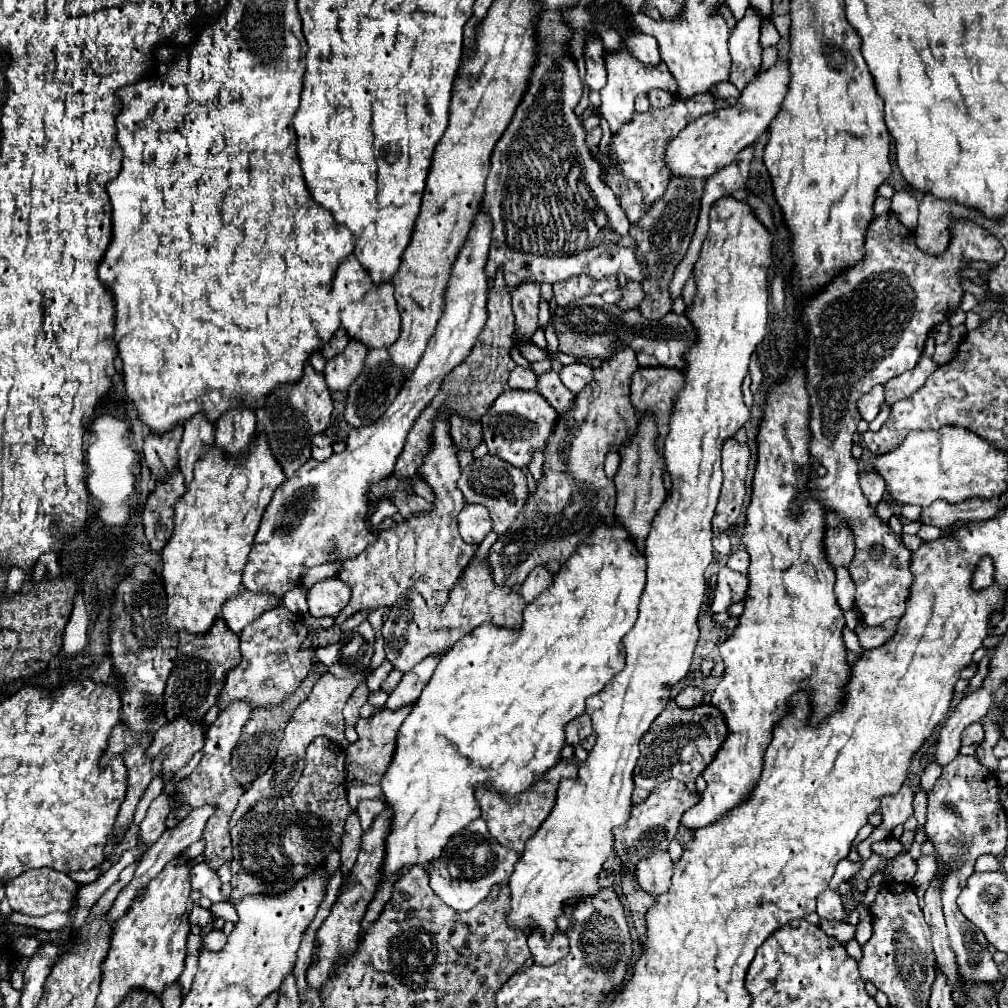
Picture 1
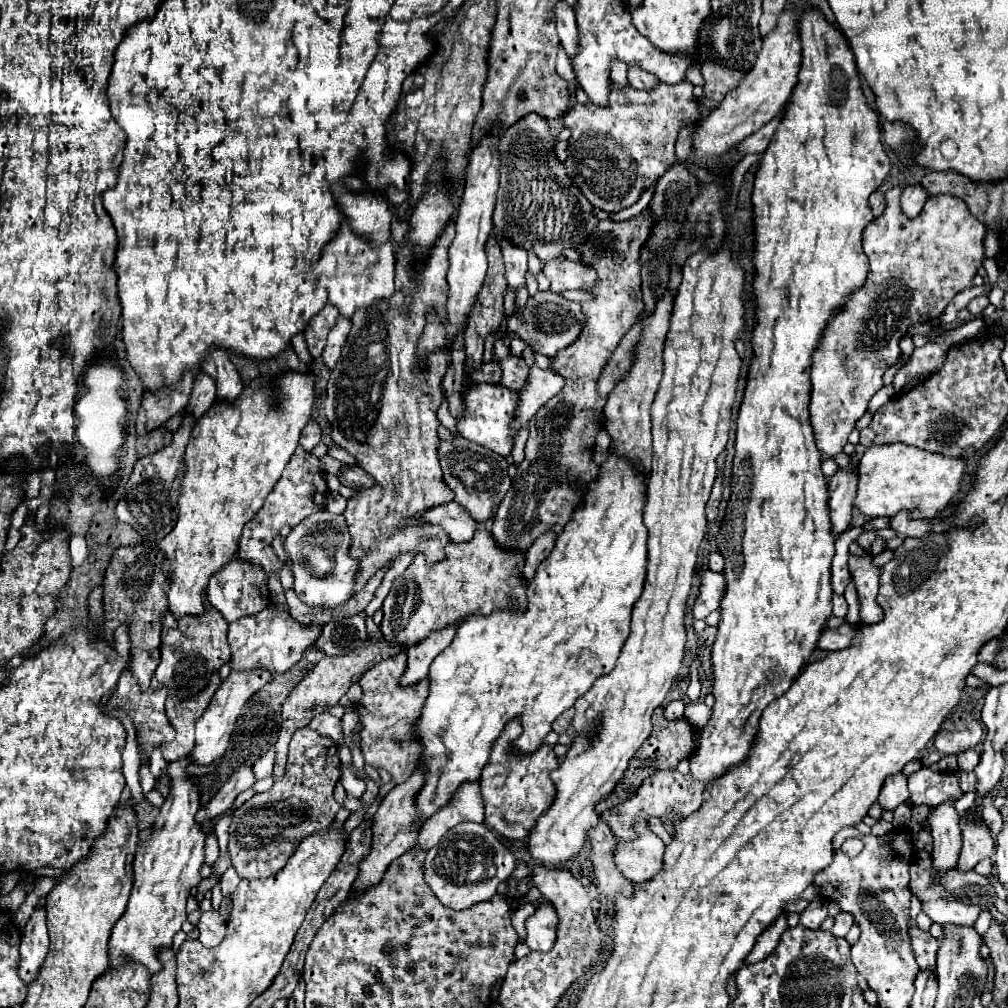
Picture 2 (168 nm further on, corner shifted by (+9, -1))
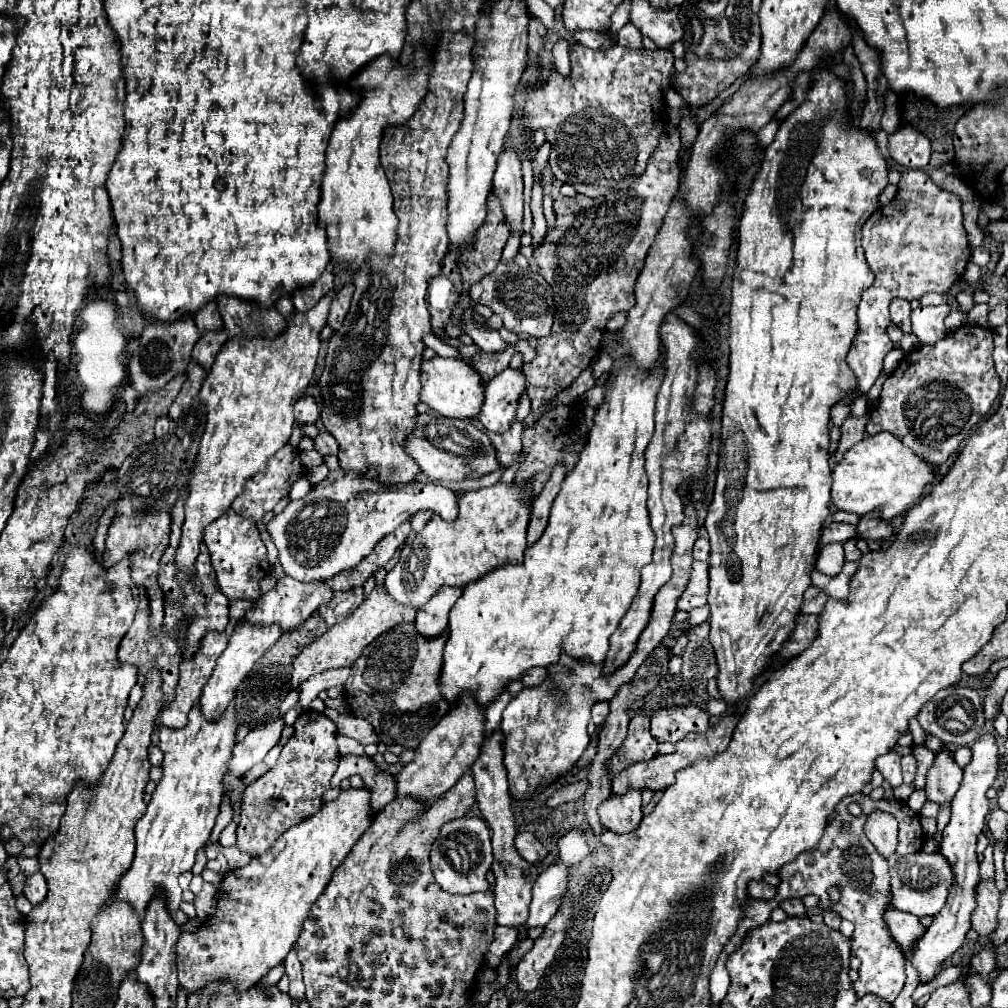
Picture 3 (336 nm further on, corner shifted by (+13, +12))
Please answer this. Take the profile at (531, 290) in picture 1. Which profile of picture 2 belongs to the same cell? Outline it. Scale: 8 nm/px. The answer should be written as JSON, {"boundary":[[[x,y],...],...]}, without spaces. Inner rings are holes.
{"boundary":[[[510,242],[502,244],[502,254],[504,254],[504,264],[506,264],[506,282],[508,288],[518,292],[520,288],[526,286],[526,260],[528,254],[524,250],[514,248]]]}

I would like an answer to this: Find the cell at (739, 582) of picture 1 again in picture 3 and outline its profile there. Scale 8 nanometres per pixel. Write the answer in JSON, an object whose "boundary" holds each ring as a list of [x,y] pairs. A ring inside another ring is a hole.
{"boundary":[[[694,561],[692,563],[692,577],[678,599],[678,609],[680,611],[690,611],[696,607],[706,605],[706,595],[708,595],[708,563],[704,561]]]}

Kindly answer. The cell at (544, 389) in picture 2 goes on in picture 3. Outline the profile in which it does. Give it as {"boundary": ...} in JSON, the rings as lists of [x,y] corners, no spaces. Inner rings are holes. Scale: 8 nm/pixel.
{"boundary":[[[508,367],[500,375],[496,375],[484,391],[484,403],[478,413],[480,423],[494,433],[504,433],[516,417],[518,397],[524,387],[526,379],[520,369]]]}

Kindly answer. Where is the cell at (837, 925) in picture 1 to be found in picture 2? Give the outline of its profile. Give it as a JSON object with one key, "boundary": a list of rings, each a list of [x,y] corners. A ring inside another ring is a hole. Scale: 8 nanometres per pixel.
{"boundary":[[[816,898],[816,900],[812,900],[810,908],[802,914],[800,924],[802,924],[802,926],[806,926],[806,928],[810,928],[810,930],[818,930],[818,928],[820,928],[820,924],[824,922],[824,918],[826,918],[826,916],[828,916],[828,910],[826,910],[826,900]]]}

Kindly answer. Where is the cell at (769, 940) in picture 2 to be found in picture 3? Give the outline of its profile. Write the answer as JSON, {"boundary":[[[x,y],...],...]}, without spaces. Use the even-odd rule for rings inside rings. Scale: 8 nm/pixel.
{"boundary":[[[854,793],[844,797],[838,807],[834,809],[834,815],[830,815],[828,825],[824,829],[824,835],[818,843],[818,847],[812,847],[804,853],[800,853],[794,861],[786,863],[784,867],[778,869],[778,877],[780,877],[780,885],[776,887],[776,895],[772,899],[750,899],[750,903],[742,903],[742,911],[744,917],[738,923],[736,933],[730,937],[730,941],[726,943],[726,947],[722,949],[722,955],[716,961],[716,967],[710,975],[710,1005],[718,1005],[728,991],[728,983],[730,977],[726,975],[726,959],[730,957],[730,953],[736,951],[740,939],[744,939],[746,931],[752,927],[762,925],[764,921],[770,919],[770,911],[776,909],[784,899],[802,899],[806,895],[816,895],[820,899],[818,907],[820,909],[830,909],[834,913],[838,913],[842,919],[848,919],[854,923],[854,937],[852,937],[852,953],[862,961],[860,965],[860,977],[858,981],[854,981],[854,991],[856,995],[878,995],[884,1001],[892,1003],[898,993],[904,987],[904,955],[898,949],[898,943],[894,943],[890,939],[890,933],[886,931],[886,923],[882,923],[882,911],[886,911],[886,907],[890,905],[890,875],[888,875],[888,867],[886,867],[886,859],[882,859],[882,855],[876,851],[876,847],[866,839],[864,835],[864,823],[868,813],[872,811],[888,811],[898,819],[898,855],[906,855],[906,853],[914,853],[922,849],[922,841],[924,841],[924,831],[920,825],[918,815],[904,803],[898,799],[880,799],[874,801],[864,793]],[[850,801],[860,801],[862,805],[862,815],[854,817],[848,813],[846,805]],[[844,825],[850,825],[848,831],[842,831]],[[832,885],[840,885],[840,901],[832,903],[828,897],[828,887]],[[750,921],[750,923],[748,923]]]}

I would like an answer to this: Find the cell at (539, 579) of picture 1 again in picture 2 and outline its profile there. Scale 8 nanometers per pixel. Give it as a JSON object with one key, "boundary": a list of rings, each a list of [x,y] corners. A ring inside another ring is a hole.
{"boundary":[[[546,534],[546,536],[540,536],[532,546],[530,546],[530,552],[526,552],[526,564],[524,564],[524,578],[526,582],[532,582],[534,580],[534,574],[536,574],[536,568],[550,556],[552,548],[554,548],[554,540],[556,536],[554,534]]]}

